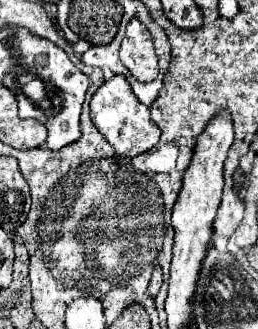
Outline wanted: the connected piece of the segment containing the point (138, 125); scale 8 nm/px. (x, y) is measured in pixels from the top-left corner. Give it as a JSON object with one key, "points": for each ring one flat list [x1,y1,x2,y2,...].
{"points":[[122,74,112,76,94,92,92,102,90,102,90,114,92,114,94,126,114,148,116,156,124,156,124,158,140,156,140,154,148,152,152,146,156,146,160,140,160,128,152,122,150,108,144,106,134,96,128,80]]}

